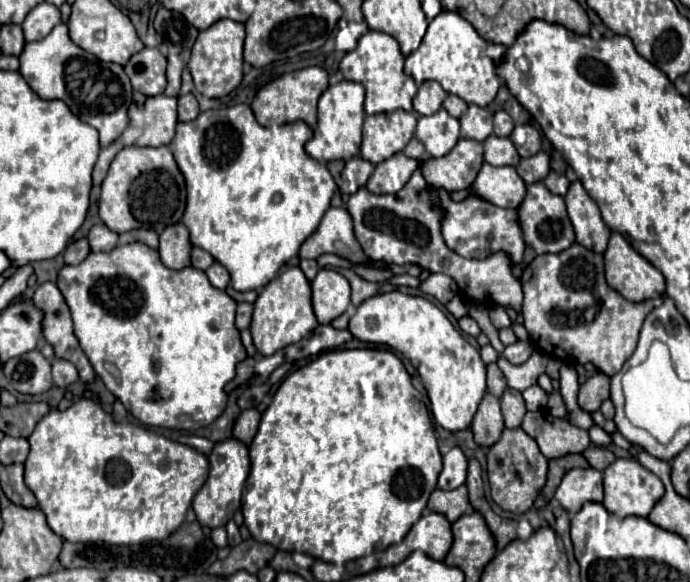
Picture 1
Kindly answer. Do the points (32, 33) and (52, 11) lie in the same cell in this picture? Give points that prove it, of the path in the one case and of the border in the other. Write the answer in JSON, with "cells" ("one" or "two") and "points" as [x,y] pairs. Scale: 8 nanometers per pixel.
{"cells":"one","points":[[30,20]]}

